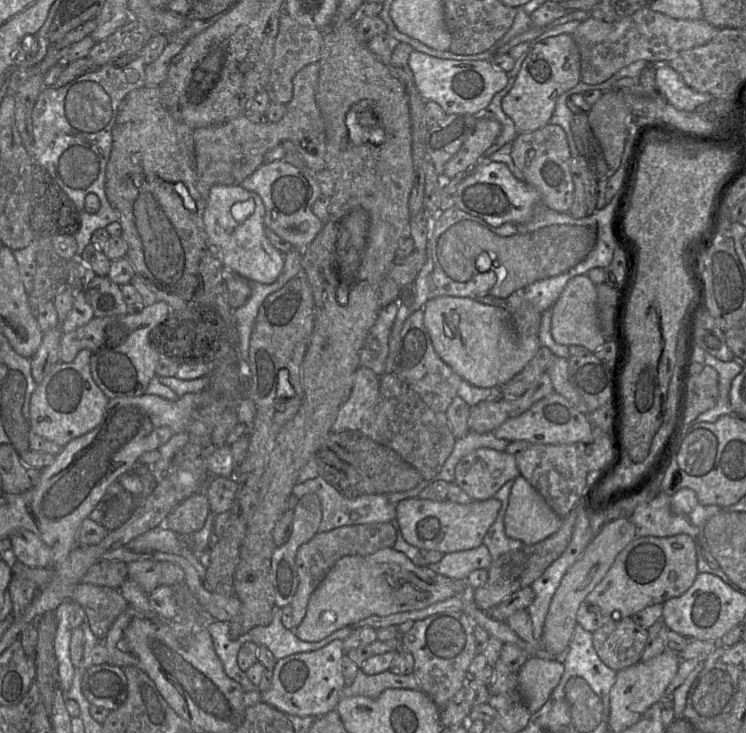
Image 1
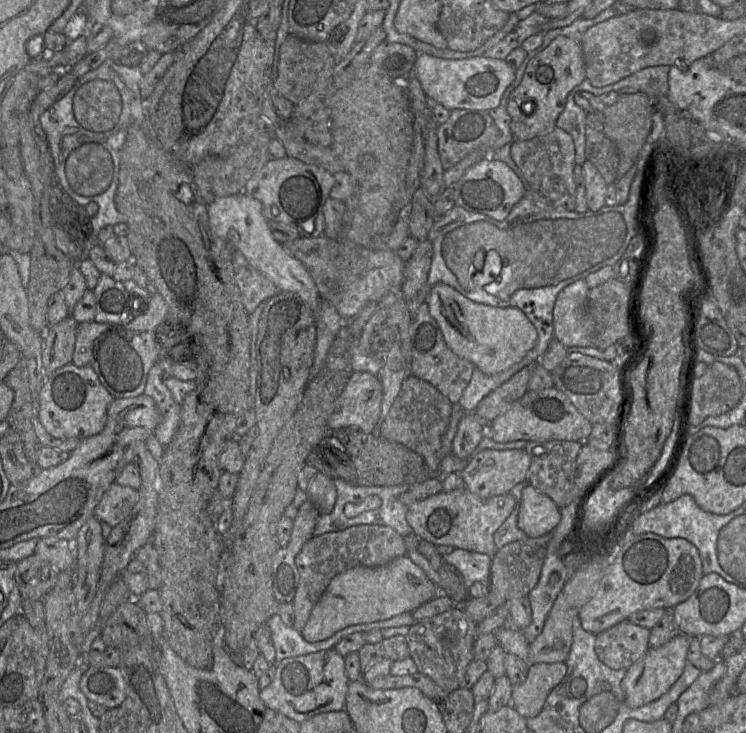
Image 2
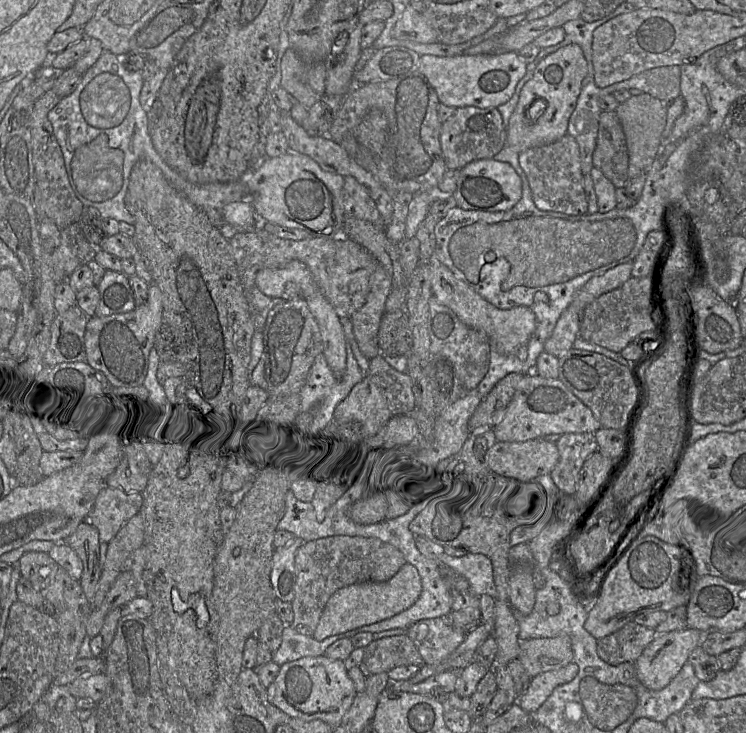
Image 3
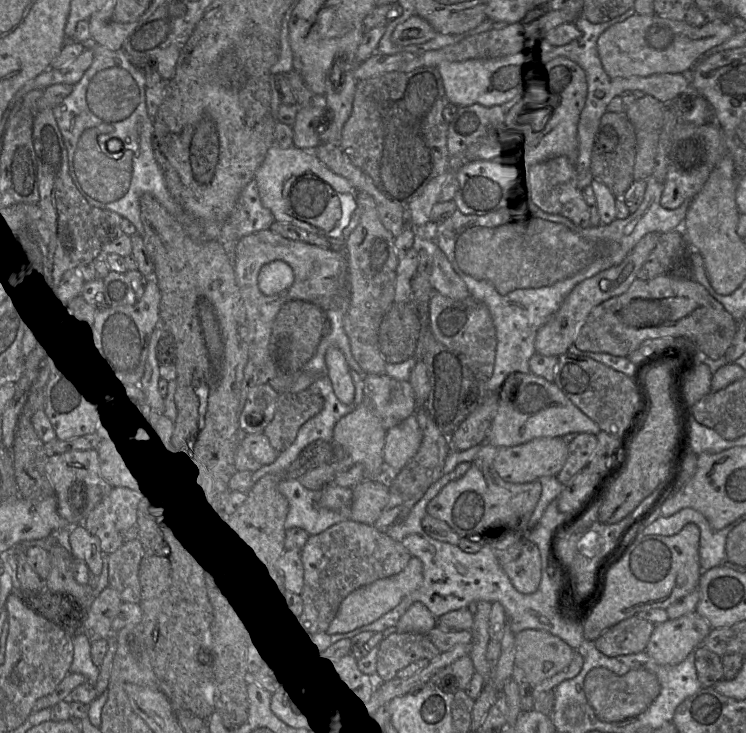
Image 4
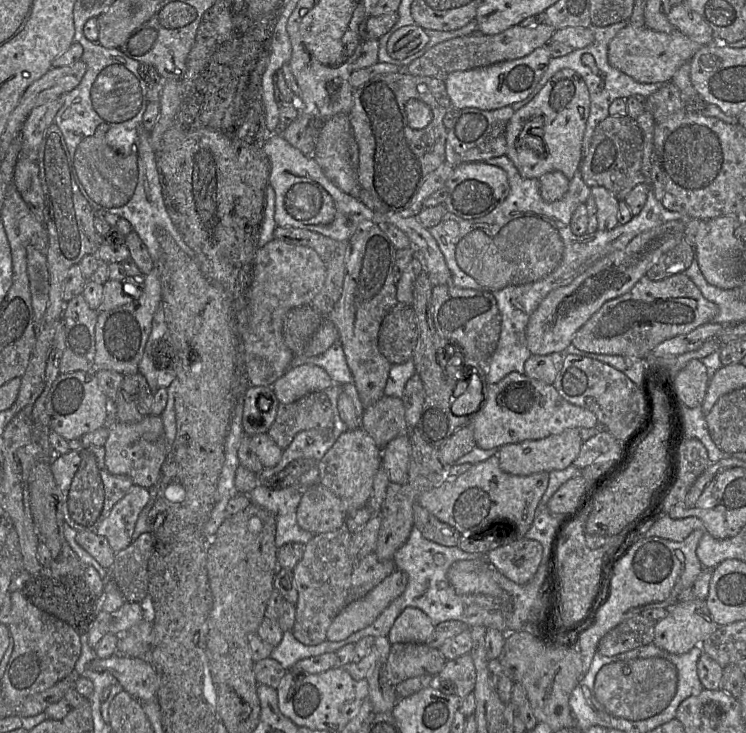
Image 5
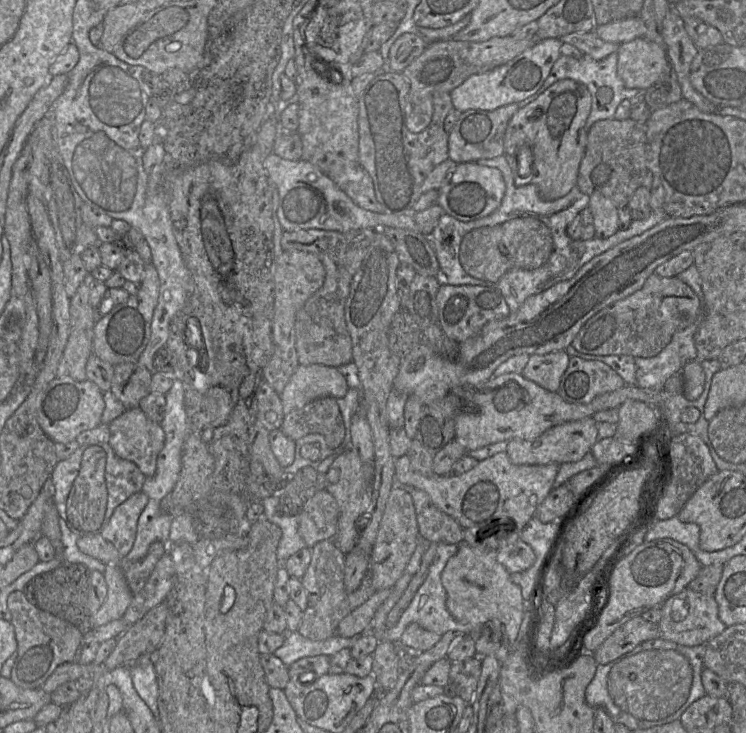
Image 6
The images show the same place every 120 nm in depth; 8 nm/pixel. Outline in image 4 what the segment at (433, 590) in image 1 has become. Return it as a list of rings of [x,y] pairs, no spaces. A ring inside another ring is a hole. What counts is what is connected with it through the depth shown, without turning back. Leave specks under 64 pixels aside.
[[[411,557],[406,567],[398,574],[380,579],[350,593],[341,603],[335,618],[324,635],[332,636],[349,633],[364,625],[368,625],[395,608],[406,596],[418,590],[423,583],[423,565],[415,557]]]

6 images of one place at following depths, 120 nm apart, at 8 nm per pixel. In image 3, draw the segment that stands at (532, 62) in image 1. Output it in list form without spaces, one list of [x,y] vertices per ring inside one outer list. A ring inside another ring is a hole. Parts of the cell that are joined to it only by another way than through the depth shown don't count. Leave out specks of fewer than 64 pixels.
[[[568,44],[543,58],[535,68],[532,78],[521,90],[517,106],[507,125],[507,146],[521,153],[565,136],[581,92],[582,81],[587,74],[588,64],[577,44]],[[536,100],[543,100],[545,108],[535,121],[531,121],[528,118],[528,110]]]

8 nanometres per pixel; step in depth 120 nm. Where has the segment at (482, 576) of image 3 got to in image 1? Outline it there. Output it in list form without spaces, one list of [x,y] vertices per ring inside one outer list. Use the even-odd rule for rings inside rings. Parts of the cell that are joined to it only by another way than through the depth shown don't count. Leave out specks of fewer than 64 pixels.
[[[485,545],[479,547],[448,553],[434,564],[428,565],[433,572],[451,579],[466,580],[471,572],[477,569],[487,569],[493,559]]]

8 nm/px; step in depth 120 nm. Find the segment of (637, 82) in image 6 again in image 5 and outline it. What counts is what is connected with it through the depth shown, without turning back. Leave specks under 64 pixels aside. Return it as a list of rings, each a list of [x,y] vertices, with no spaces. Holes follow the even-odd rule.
[[[628,24],[608,45],[609,64],[640,83],[666,83],[672,81],[676,71],[704,45],[693,41],[679,30],[671,33],[658,32]]]

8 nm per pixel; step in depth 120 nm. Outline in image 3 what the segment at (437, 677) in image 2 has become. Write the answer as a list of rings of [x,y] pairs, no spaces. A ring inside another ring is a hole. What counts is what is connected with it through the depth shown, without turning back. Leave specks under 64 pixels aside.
[[[450,614],[418,621],[406,631],[422,656],[424,665],[445,660],[463,643],[467,633],[450,625]]]

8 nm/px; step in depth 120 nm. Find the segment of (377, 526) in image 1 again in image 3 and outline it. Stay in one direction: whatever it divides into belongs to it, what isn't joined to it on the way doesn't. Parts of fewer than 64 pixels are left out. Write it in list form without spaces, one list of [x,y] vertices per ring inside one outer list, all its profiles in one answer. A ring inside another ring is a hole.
[[[341,534],[304,541],[296,554],[297,581],[291,627],[298,633],[313,636],[327,602],[336,591],[362,582],[388,581],[405,563],[397,547],[377,537]]]

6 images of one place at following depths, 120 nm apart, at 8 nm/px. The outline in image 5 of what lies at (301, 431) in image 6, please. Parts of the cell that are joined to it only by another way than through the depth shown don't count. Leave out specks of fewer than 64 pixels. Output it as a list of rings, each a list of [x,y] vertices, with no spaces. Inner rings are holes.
[[[313,392],[293,403],[280,403],[268,435],[284,451],[299,432],[315,429],[321,434],[332,434],[334,423],[328,396],[324,392]]]

